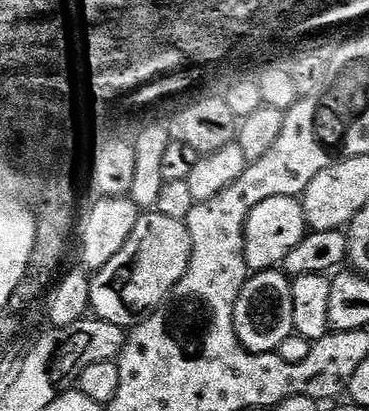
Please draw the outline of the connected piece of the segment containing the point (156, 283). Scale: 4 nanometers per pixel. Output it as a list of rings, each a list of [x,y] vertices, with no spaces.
[[[155,212],[141,213],[134,232],[130,232],[130,240],[122,244],[122,252],[91,275],[91,313],[115,326],[137,326],[171,295],[178,280],[182,280],[190,264],[191,251],[190,232],[184,222]]]

